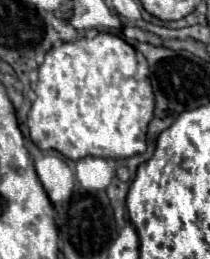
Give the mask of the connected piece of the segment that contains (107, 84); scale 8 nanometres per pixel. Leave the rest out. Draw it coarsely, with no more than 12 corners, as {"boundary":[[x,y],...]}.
{"boundary":[[112,32],[46,52],[28,112],[70,160],[146,150],[149,66]]}

